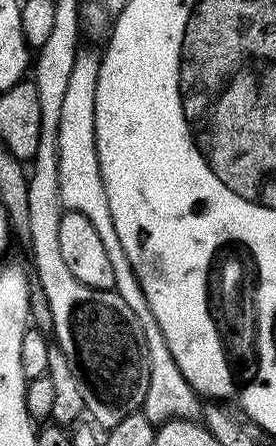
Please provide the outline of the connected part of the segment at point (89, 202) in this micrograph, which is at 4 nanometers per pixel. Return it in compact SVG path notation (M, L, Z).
M88 47L81 48L74 59L74 68L66 86L62 116L58 118L60 203L65 210L86 215L86 219L94 223L94 231L98 231L98 236L102 238L107 259L114 271L114 292L126 302L126 307L130 307L130 311L134 311L134 319L138 319L150 369L150 381L146 383L146 399L142 406L146 419L150 419L150 423L157 427L163 421L174 419L195 421L202 413L202 399L192 390L190 383L186 383L186 375L178 371L178 363L174 363L174 355L170 355L166 335L162 335L162 327L158 327L158 319L154 319L154 311L150 311L150 303L146 303L146 291L142 291L142 283L138 283L138 275L134 275L134 267L130 267L130 258L122 248L122 239L118 239L118 227L114 227L114 215L110 215L110 203L106 199L106 187L102 183L94 131L94 103L101 60L99 52L95 53Z

